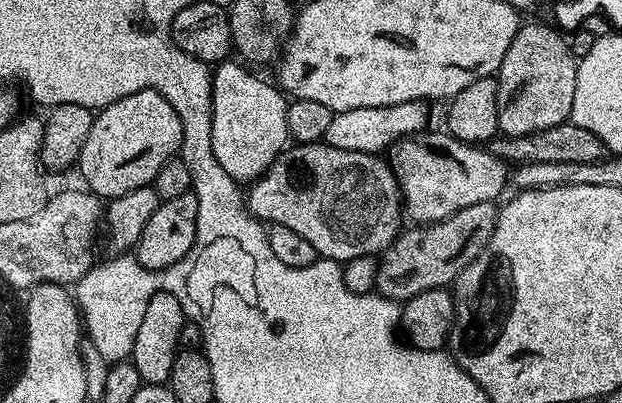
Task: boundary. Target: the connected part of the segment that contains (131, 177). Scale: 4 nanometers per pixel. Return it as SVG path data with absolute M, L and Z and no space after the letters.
M143 88L133 95L125 95L117 99L117 103L109 103L104 109L95 113L93 127L89 127L89 135L85 139L85 147L81 147L81 155L77 162L77 170L83 176L82 184L100 199L110 199L125 195L125 191L133 191L142 185L151 185L166 161L180 152L183 144L183 128L177 111L164 99L157 90Z

